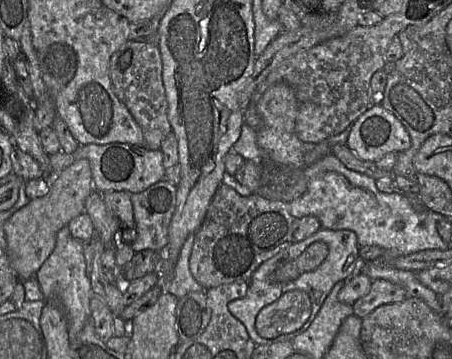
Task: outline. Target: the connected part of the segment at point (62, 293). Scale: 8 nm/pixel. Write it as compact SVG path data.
M66 226L57 233L56 239L54 250L35 276L39 282L44 299L50 297L60 299L61 309L68 322L68 334L71 343L91 316L90 300L94 294L90 278L86 273L83 242L74 238Z

